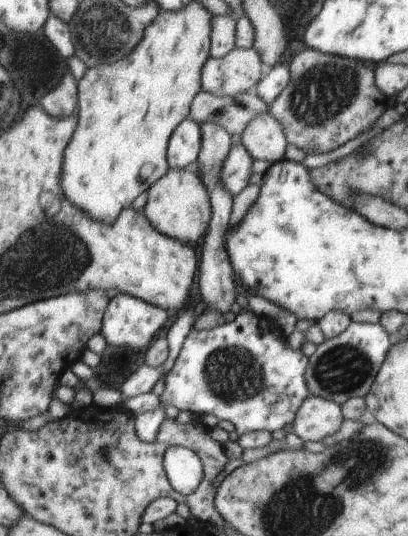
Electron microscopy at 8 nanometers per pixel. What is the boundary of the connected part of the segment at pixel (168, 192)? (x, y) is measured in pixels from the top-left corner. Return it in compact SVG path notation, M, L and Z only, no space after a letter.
M194 168L169 169L147 192L148 200L144 206L144 214L159 233L184 244L197 243L199 239L203 239L210 226L212 207L210 193Z

